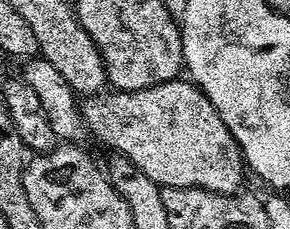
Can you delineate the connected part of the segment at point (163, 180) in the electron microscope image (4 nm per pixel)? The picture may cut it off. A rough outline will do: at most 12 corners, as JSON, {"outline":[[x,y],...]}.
{"outline":[[189,79],[90,94],[91,132],[162,188],[241,189],[242,149]]}

